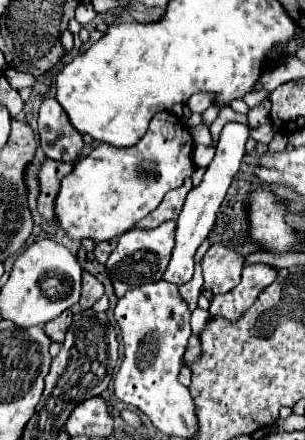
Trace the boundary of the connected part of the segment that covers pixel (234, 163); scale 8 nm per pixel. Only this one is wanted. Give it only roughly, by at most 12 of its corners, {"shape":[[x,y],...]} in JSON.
{"shape":[[224,125],[216,157],[176,219],[166,281],[194,275],[196,249],[240,169],[248,125]]}

